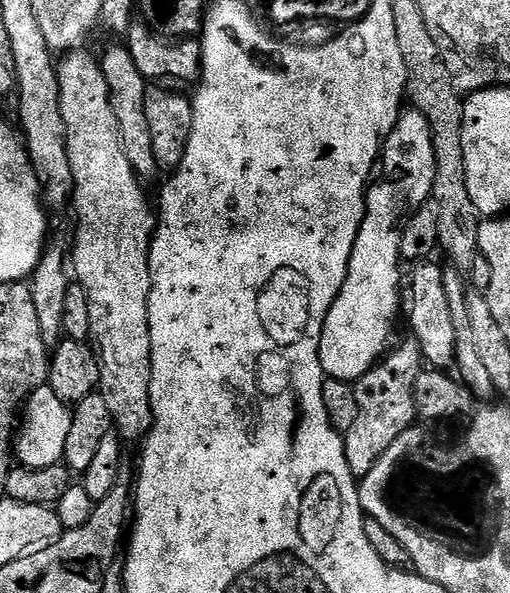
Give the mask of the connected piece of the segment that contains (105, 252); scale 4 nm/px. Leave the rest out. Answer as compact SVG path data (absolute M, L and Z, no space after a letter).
M71 50L57 61L58 89L60 90L60 114L64 114L64 130L66 131L66 145L68 146L68 162L72 166L72 182L74 190L72 193L72 208L74 204L74 216L78 219L78 237L72 240L72 272L77 283L84 286L88 294L88 311L92 313L92 337L93 347L98 353L100 362L100 382L98 383L100 395L104 402L108 402L110 419L119 437L123 441L141 441L154 426L154 415L150 409L150 383L152 382L152 358L150 357L150 323L148 322L148 298L150 297L150 241L154 239L156 227L156 212L152 207L152 200L146 197L142 189L143 181L134 171L132 162L126 153L126 147L120 134L120 126L116 122L116 114L112 110L108 82L102 73L102 66L97 55L86 52L87 50Z

